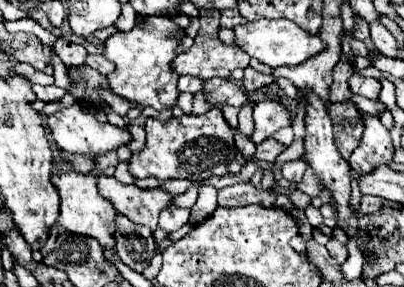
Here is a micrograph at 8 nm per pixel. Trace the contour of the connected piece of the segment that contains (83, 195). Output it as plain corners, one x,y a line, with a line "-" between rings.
117,149
104,153
97,158
97,165
92,175
80,175
76,171
60,171
60,173
54,173
52,175
52,185
56,187
58,195
60,195
60,217
58,217
58,223
70,231
70,233
76,233
76,235
88,235
88,237
94,237
100,241
102,247
114,247
116,241
112,241
112,233
116,231
114,227
114,217
116,217
116,209
114,205
104,199
98,189
96,189
96,177
99,171
105,170
110,166
116,166
118,164

